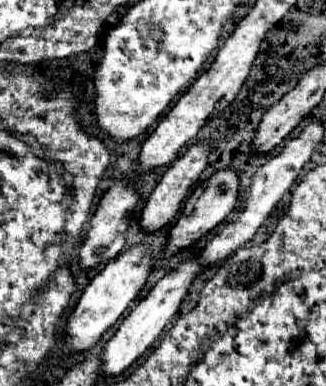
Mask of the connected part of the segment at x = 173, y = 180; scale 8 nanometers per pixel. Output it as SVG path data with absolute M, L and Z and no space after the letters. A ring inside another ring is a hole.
M193 145L193 147L189 147L189 151L187 151L183 157L179 157L179 159L165 171L165 175L161 177L161 181L157 183L157 187L155 187L153 193L149 195L145 207L143 207L141 215L139 215L139 225L141 225L145 231L155 233L155 231L167 227L169 223L173 223L173 219L177 217L177 213L179 213L179 209L181 209L181 205L183 205L189 189L197 183L201 171L205 169L205 165L207 165L207 155L209 155L209 153L211 153L209 147L203 147L203 145L197 147L197 145Z

